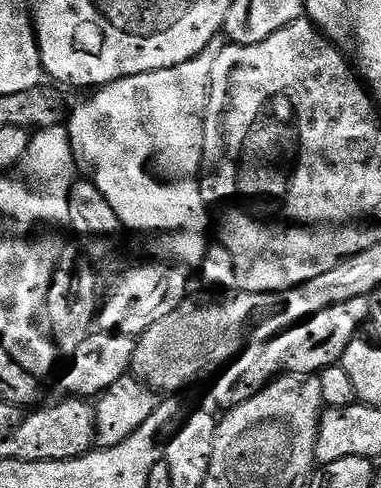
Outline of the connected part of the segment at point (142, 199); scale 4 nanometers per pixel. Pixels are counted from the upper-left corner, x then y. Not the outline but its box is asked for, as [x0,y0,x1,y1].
[68,35,227,266]

